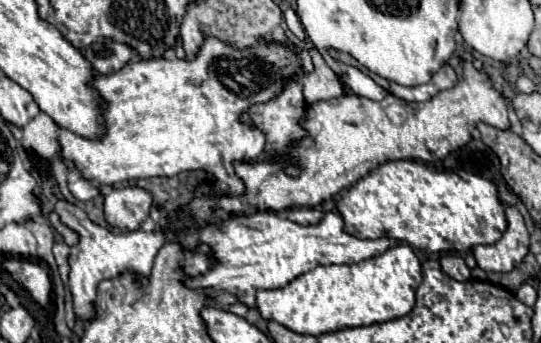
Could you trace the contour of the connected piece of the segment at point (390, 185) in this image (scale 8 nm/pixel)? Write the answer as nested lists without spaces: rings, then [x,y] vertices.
[[[412,159],[386,161],[378,169],[370,171],[366,177],[362,177],[350,189],[344,191],[342,199],[338,201],[338,211],[350,235],[356,235],[362,239],[388,237],[388,239],[410,243],[412,247],[418,247],[428,253],[468,251],[476,245],[492,245],[506,231],[504,205],[500,203],[498,189],[492,181],[474,173],[466,173],[466,177],[454,171],[442,173],[422,161],[412,161]]]

